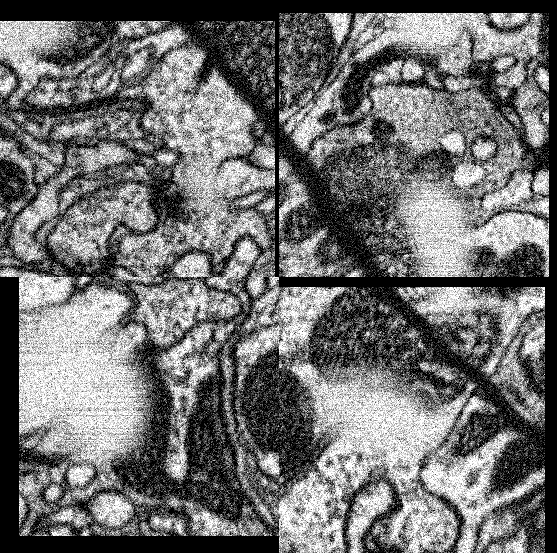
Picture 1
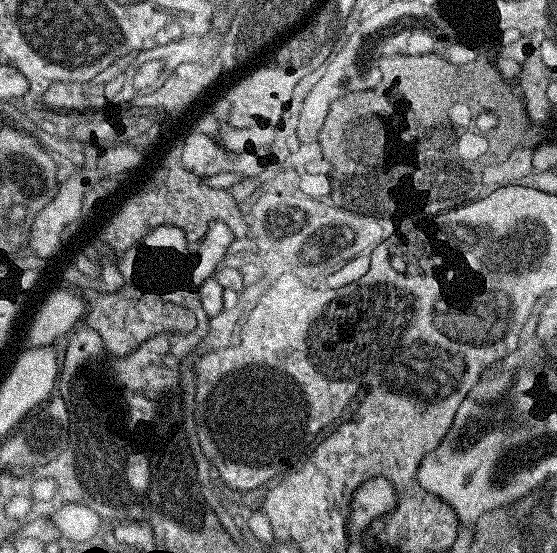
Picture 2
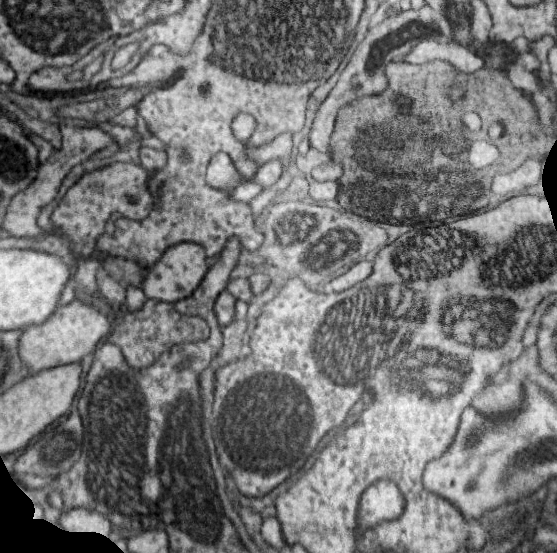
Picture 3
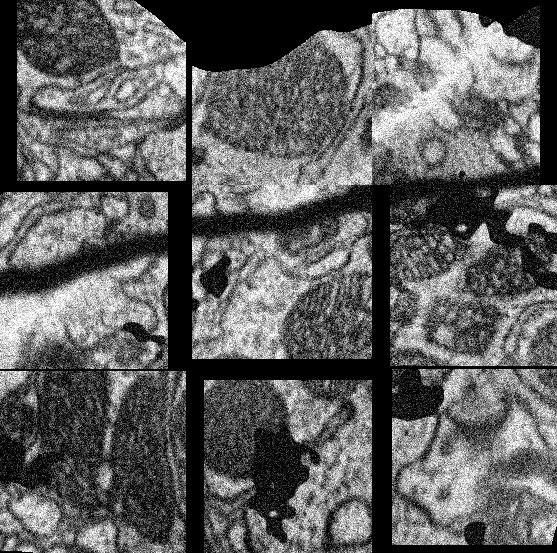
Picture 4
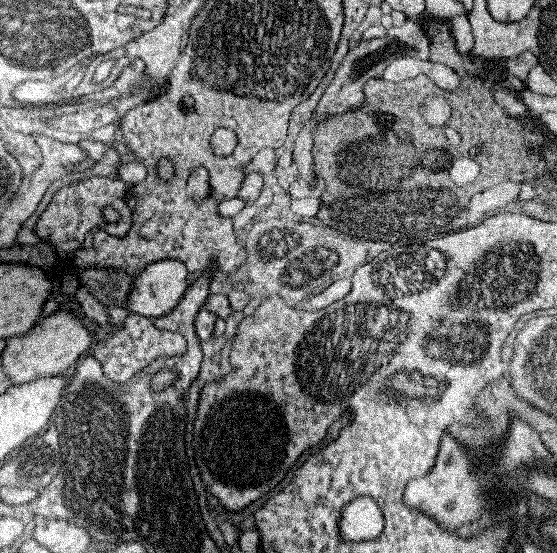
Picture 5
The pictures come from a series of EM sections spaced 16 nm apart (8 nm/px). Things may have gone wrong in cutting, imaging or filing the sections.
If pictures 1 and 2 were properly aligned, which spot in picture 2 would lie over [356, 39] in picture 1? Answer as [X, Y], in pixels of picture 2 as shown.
[364, 10]

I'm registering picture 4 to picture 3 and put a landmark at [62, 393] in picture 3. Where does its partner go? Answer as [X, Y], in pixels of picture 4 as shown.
[2, 364]

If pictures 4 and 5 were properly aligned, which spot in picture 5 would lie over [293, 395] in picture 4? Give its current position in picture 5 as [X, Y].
[293, 404]

